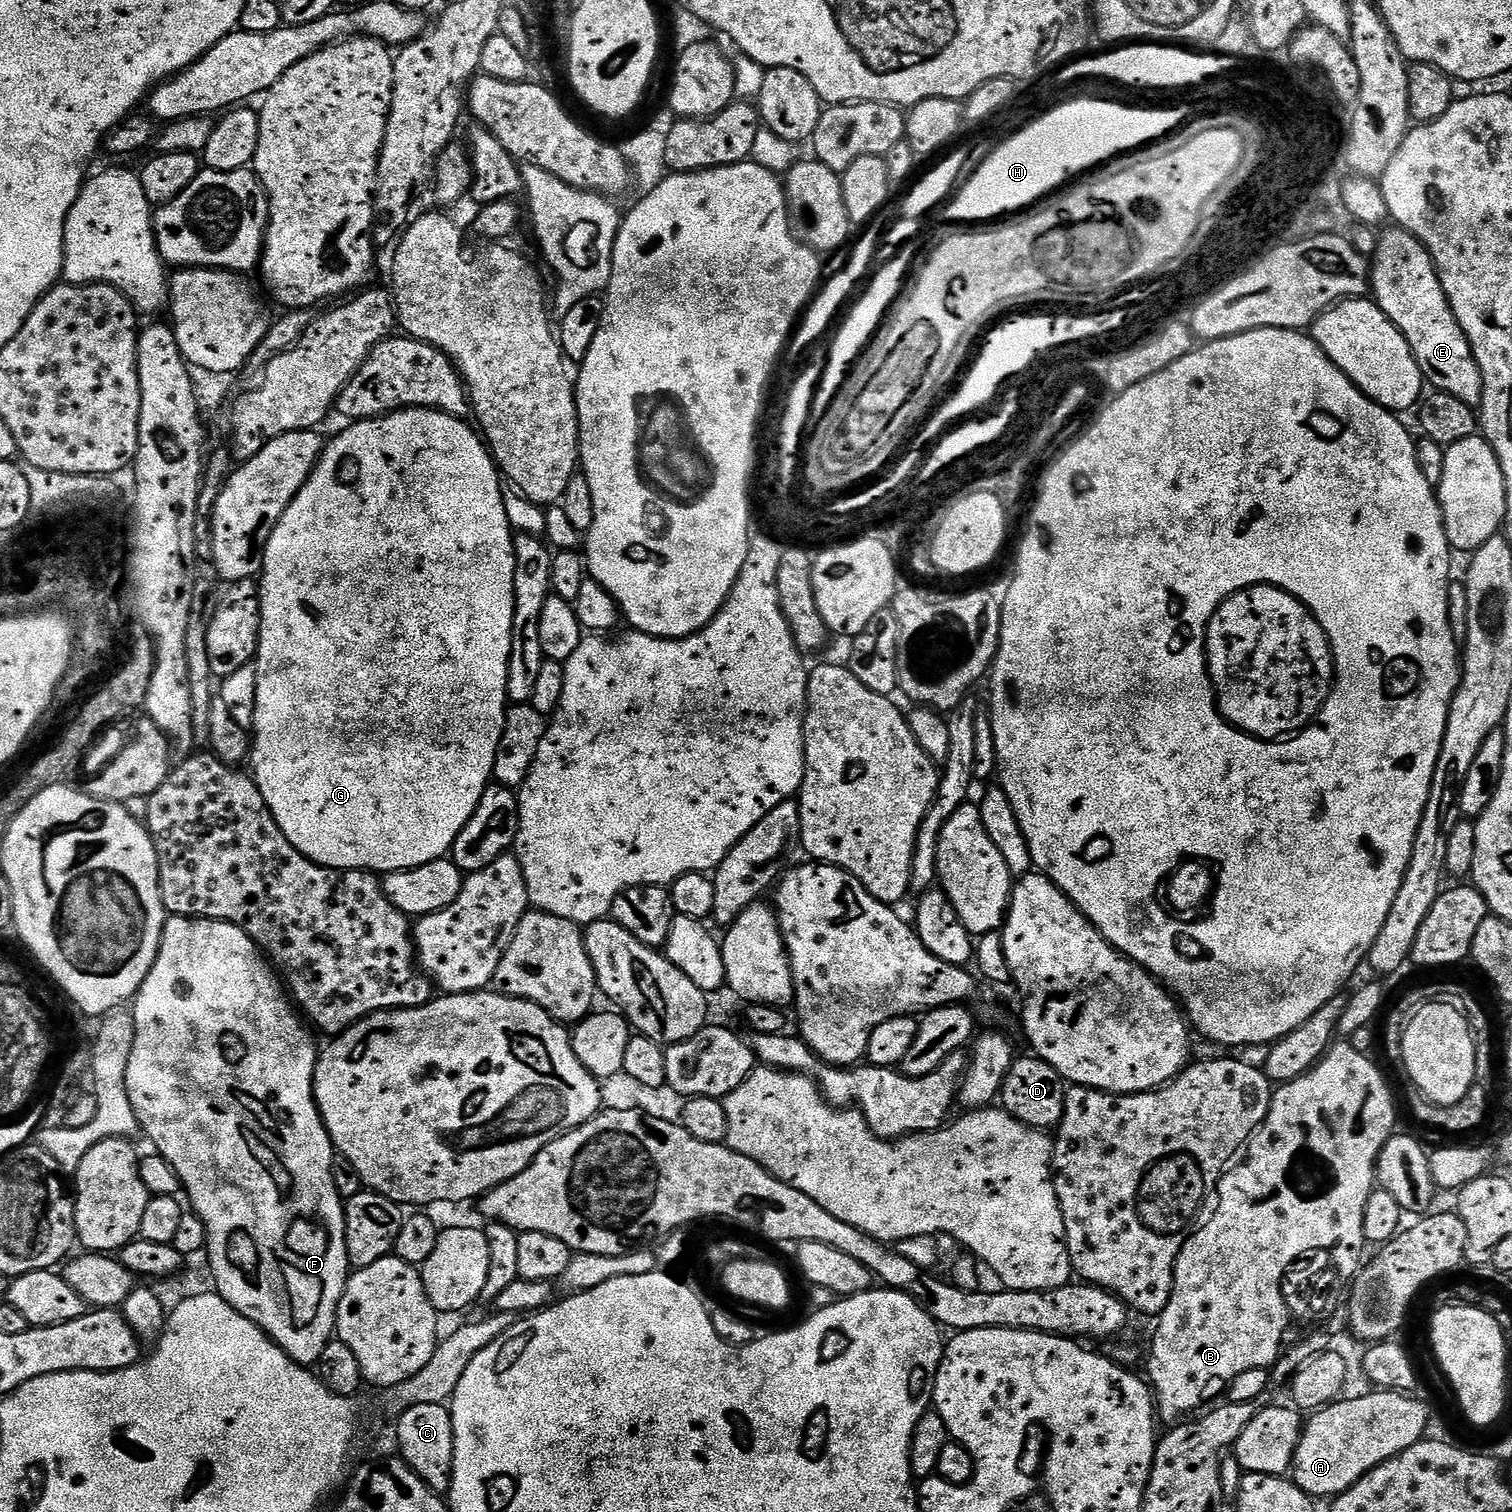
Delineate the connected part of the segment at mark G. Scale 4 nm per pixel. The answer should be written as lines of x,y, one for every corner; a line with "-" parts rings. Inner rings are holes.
403,408
403,409
402,409
402,410
398,410
398,411
397,411
397,412
388,412
388,413
387,413
387,414
385,414
385,416
375,416
375,417
374,417
374,418
373,418
373,419
372,419
372,420
357,420
357,421
355,421
355,422
352,422
352,423
349,423
349,424
348,424
348,425
347,425
347,427
348,427
348,429
346,429
346,430
345,430
345,432
340,432
340,433
338,433
338,434
337,434
337,436
336,436
336,437
334,437
334,438
333,438
333,440
331,440
331,439
329,439
329,440
328,440
328,441
327,441
327,443
325,443
325,446
324,446
324,452
323,452
323,454
321,454
321,456
320,456
320,460
319,460
319,462
317,462
317,463
316,463
316,468
315,468
315,470
314,470
314,471
312,471
312,473
311,473
311,474
310,474
310,478
309,478
309,479
308,479
308,481
306,481
306,483
304,483
304,485
303,485
303,486
302,486
302,490
298,490
298,494
297,494
297,495
296,495
296,497
294,497
294,499
292,499
292,501
291,501
291,502
290,502
290,506
289,506
289,507
288,507
288,508
287,508
287,509
286,509
286,511
285,511
285,512
284,512
284,513
283,513
283,514
282,514
282,518
281,518
281,519
280,519
280,520
279,520
279,522
278,522
278,523
276,523
276,528
275,528
275,529
274,529
274,530
273,530
273,531
272,531
272,537
271,537
271,538
270,538
270,542
269,542
269,543
268,543
268,545
267,545
267,546
266,546
266,550
265,550
265,551
264,551
264,566
263,566
263,569
262,569
262,575
261,575
261,576
260,576
260,577
259,577
259,580
258,580
258,583
259,583
259,586
260,586
260,601
261,601
261,602
262,602
262,622
261,622
261,623
260,623
260,645
259,645
259,646
258,646
258,650
257,650
257,651
256,651
256,658
255,658
255,661
254,661
254,662
255,662
255,663
256,663
256,665
257,665
257,666
258,666
258,694
257,694
257,695
256,695
256,713
255,713
255,714
254,714
254,718
253,718
253,719
252,719
252,726
251,726
251,731
252,731
252,732
253,732
253,733
254,733
254,735
253,735
253,736
252,736
252,737
251,737
251,740
250,740
250,765
251,765
251,764
252,764
252,768
253,768
253,769
252,769
252,768
251,768
251,771
252,771
252,772
253,772
253,773
254,773
254,779
255,779
255,782
256,782
256,785
257,785
257,786
258,786
258,787
260,787
260,793
261,793
261,794
262,794
262,798
263,798
263,799
264,799
264,801
265,801
265,802
266,802
266,806
267,806
267,807
268,807
268,809
270,809
270,811
271,811
271,812
272,812
272,816
273,816
273,817
274,817
274,819
276,819
276,821
277,821
277,822
278,822
278,826
279,826
279,827
280,827
280,829
281,829
281,830
282,830
282,834
286,834
286,838
287,838
287,839
288,839
288,841
290,841
290,843
291,843
291,844
293,844
293,845
294,845
294,847
295,847
295,848
296,848
296,849
297,849
297,850
299,850
299,851
300,851
300,852
301,852
301,853
302,853
302,855
303,855
303,856
309,856
309,857
310,857
310,858
311,858
311,860
313,860
313,862
315,862
315,864
324,864
324,865
325,865
325,866
326,866
326,867
327,867
327,868
342,868
342,869
345,869
345,870
367,870
367,871
370,871
370,872
375,872
375,873
377,873
377,874
387,874
387,873
389,873
389,872
403,872
403,871
404,871
404,869
406,869
406,868
417,868
417,867
418,867
418,866
422,866
422,865
423,865
423,864
425,864
425,863
426,863
426,862
434,862
434,861
435,861
435,860
442,860
442,859
445,859
445,857
447,857
447,856
448,856
448,855
449,855
449,853
451,853
451,851
452,851
452,843
454,843
454,841
455,841
455,840
456,840
456,839
457,839
457,838
458,838
458,834
462,834
462,826
466,826
466,822
470,822
470,818
471,818
471,817
472,817
472,815
473,815
473,814
474,814
474,810
478,810
478,802
482,802
482,794
483,794
483,793
484,793
484,791
485,791
485,790
487,790
487,788
488,788
488,786
489,786
489,784
491,784
491,783
493,783
493,780
494,780
494,777
493,777
493,774
492,774
492,771
493,771
493,770
494,770
494,762
495,762
495,761
496,761
496,755
497,755
497,754
498,754
498,746
499,746
499,745
500,745
500,743
501,743
501,742
502,742
502,730
503,730
503,729
504,729
504,727
505,727
505,726
506,726
506,714
507,714
507,713
508,713
508,709
509,709
509,707
510,707
510,701
509,701
509,699
508,699
508,671
509,671
509,670
510,670
510,650
511,650
511,649
512,649
512,635
513,635
513,634
514,634
514,606
515,606
515,605
516,605
516,599
515,599
515,598
514,598
514,562
515,562
515,561
516,561
516,555
515,555
515,554
514,554
514,533
513,533
513,530
512,530
512,527
511,527
511,526
510,526
510,522
509,522
509,521
508,521
508,519
507,519
507,518
506,518
506,506
505,506
505,505
504,505
504,503
503,503
503,502
502,502
502,490
501,490
501,489
500,489
500,482
501,482
501,479
502,479
502,473
501,473
501,471
500,471
500,469
499,469
499,467
498,467
498,465
497,465
497,463
496,463
496,461
495,461
495,460
493,460
493,459
492,459
492,453
491,453
491,451
490,451
490,449
489,449
489,447
488,447
488,445
487,445
487,443
485,443
485,441
484,441
484,440
483,440
483,439
482,439
482,436
481,436
481,433
480,433
480,432
479,432
479,431
477,431
477,429
476,429
476,428
475,428
475,427
473,427
473,425
472,425
472,424
471,424
471,423
469,423
469,424
470,424
470,425
468,425
468,424
467,424
467,423
468,423
468,422
469,422
469,421
468,421
468,420
467,420
467,419
464,419
464,418
461,418
461,417
459,417
459,416
451,416
451,415
450,415
450,414
446,414
446,413
445,413
445,412
442,412
442,411
440,411
440,409
438,409
438,408

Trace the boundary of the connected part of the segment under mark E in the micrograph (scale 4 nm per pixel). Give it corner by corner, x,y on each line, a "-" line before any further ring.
1392,226
1377,242
1376,253
1371,253
1370,256
1370,292
1386,318
1390,318
1390,322
1394,322
1394,326
1398,326
1398,330
1406,338
1425,381
1437,392
1462,398
1462,402
1473,406
1479,405
1484,390
1482,370
1478,368
1474,350
1450,306
1446,290
1442,290
1442,282
1436,273
1436,263
1432,261
1431,254
1424,249
1424,244
1417,236
1405,232
1399,226

